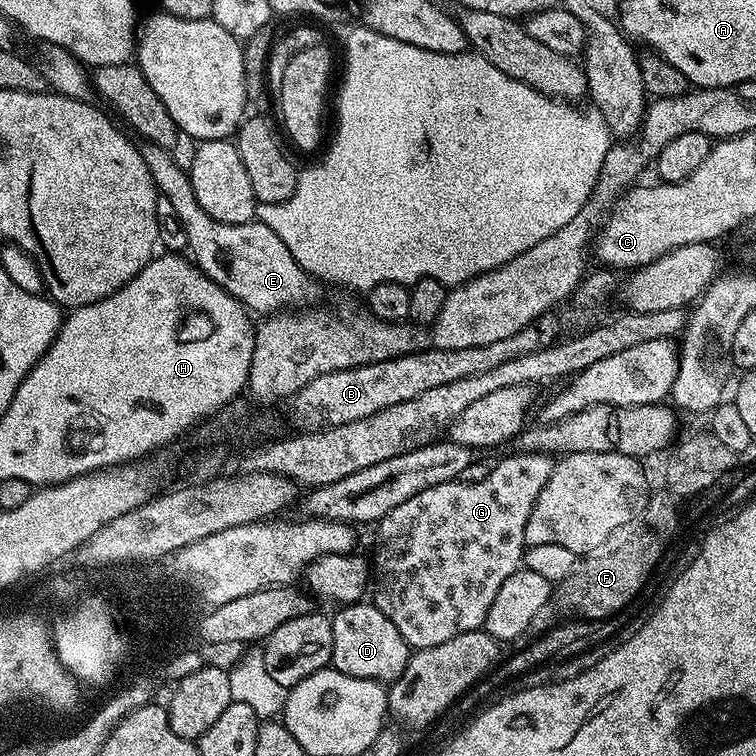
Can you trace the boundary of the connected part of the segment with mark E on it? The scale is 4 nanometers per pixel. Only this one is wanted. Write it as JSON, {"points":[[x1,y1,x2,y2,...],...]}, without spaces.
{"points":[[145,143,140,153,150,170,150,178,156,184,157,193,174,206,174,214,178,214,186,229,188,252,196,267,244,305,249,313,261,312,259,315,267,318,277,312,319,305,316,303,320,300,321,285,304,272,298,262,294,262,294,254,286,250,286,242,282,242,270,226,259,222,227,224,210,218,210,214,198,206,198,198,194,198,191,175,178,166,166,150]]}

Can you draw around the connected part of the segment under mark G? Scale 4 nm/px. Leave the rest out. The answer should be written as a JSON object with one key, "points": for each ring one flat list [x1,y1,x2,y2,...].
{"points":[[517,451,515,455,508,456,505,460,495,461,492,464,490,474,486,474,486,478,482,482,474,482,473,484,453,482,442,486,430,486,430,490,422,490,422,494,414,494,414,498,406,498,406,502,402,502,402,506,394,506,394,510,390,510,390,514,383,516,375,525,374,584,376,580,376,597,374,597,374,603,378,610,382,610,382,614,386,614,386,618,390,618,390,622,394,622,394,626,398,626,398,634,402,634,409,649,438,646,438,642,450,642,450,638,454,638,458,634,483,629,484,619,490,610,490,602,494,602,494,594,498,594,502,582,506,582,506,578,510,578,510,574,514,574,522,566,526,551,524,543,526,522,530,518,532,507,538,502,538,494,542,494,542,488,546,486,546,482,550,482,554,460,551,455,542,452]]}

